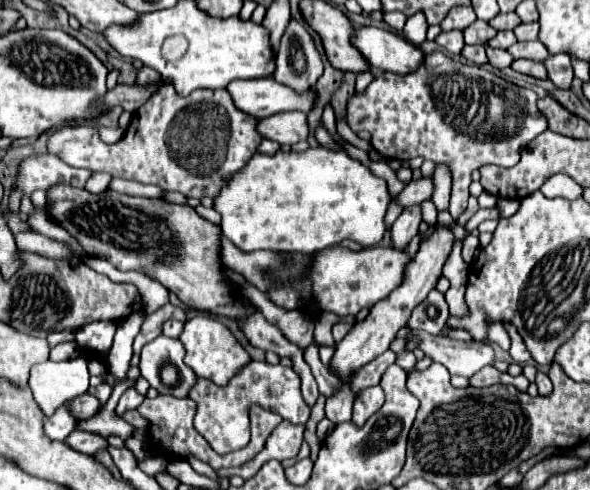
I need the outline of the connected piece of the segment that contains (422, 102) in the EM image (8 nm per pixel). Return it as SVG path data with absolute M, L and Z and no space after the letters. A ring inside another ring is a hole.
M434 52L426 56L426 64L418 68L418 72L410 72L406 76L398 76L392 72L378 74L362 96L354 94L350 98L348 118L352 132L370 132L370 142L374 150L378 150L384 158L398 158L402 162L408 162L420 156L424 160L432 160L434 164L446 164L452 174L449 212L454 220L458 220L458 216L466 210L468 186L472 182L470 174L476 168L482 168L484 164L496 164L504 168L518 164L522 148L548 128L546 116L538 110L536 102L538 96L534 90L520 88L480 66L466 66L462 62L454 62L442 52ZM490 96L500 96L498 104L494 104Z

